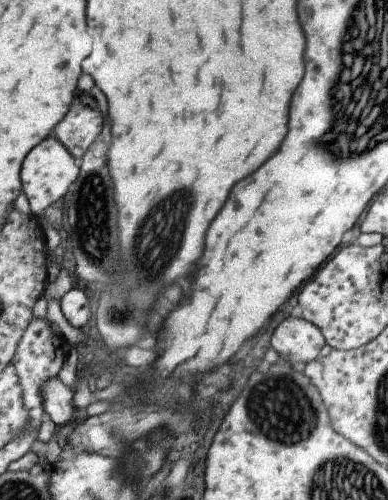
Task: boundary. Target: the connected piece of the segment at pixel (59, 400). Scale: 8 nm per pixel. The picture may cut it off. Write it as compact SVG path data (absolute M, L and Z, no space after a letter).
M57 376L45 380L40 389L42 408L57 427L65 425L74 418L72 390L65 386Z

